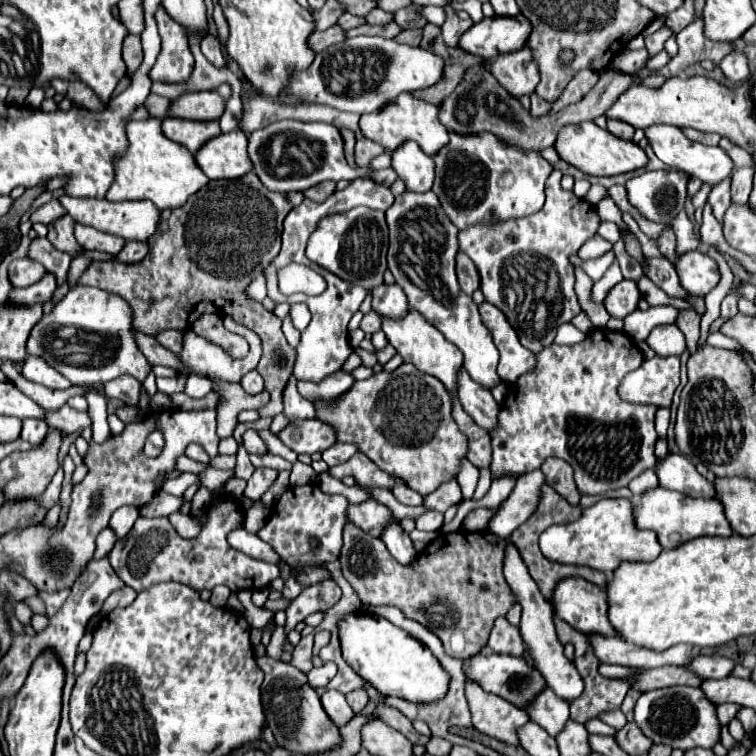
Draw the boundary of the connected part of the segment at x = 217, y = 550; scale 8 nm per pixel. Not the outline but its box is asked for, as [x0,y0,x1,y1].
[109,494,280,592]

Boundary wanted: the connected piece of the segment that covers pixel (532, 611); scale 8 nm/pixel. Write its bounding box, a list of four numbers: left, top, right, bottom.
[505,544,583,702]

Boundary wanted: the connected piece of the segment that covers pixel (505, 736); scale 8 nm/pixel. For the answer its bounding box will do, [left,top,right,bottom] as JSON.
[465,680,527,746]

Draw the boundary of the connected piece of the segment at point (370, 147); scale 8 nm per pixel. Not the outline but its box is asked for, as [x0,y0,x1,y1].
[355,130,383,166]

